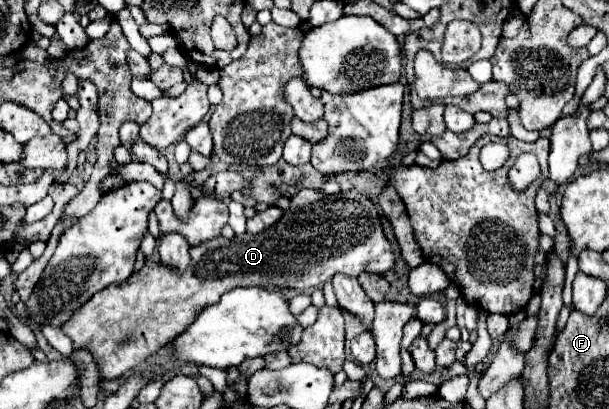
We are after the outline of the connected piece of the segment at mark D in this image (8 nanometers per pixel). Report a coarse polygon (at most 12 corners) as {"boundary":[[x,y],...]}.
{"boundary":[[302,189],[262,233],[108,285],[62,331],[118,379],[234,287],[386,275],[380,209]]}

